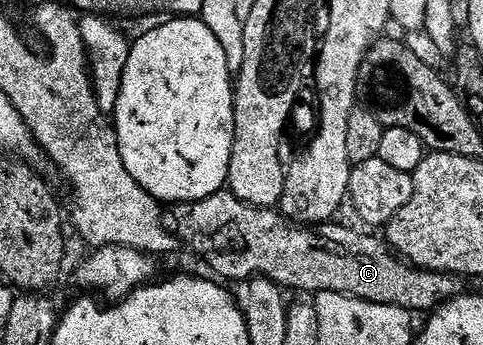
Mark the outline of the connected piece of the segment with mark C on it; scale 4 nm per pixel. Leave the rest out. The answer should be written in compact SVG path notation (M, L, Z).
M227 189L220 190L214 196L206 196L206 200L198 200L197 202L182 202L171 207L172 222L170 218L170 229L185 247L189 246L196 254L201 254L206 261L212 265L212 270L217 279L225 280L229 278L232 282L243 284L250 278L269 278L281 288L287 288L289 291L297 290L303 292L307 286L317 286L320 292L334 292L335 294L342 294L346 298L357 298L363 302L369 303L374 306L398 306L401 311L413 312L412 310L425 310L431 312L449 302L451 298L457 298L459 294L465 293L466 282L463 277L454 274L443 274L442 272L434 272L433 270L417 270L415 266L401 260L390 249L387 241L383 237L375 238L375 233L365 232L363 229L351 230L348 226L336 226L337 224L324 224L319 228L305 228L300 224L293 224L280 213L276 208L265 208L263 206L248 206L242 200L238 200L238 196L234 196Z

